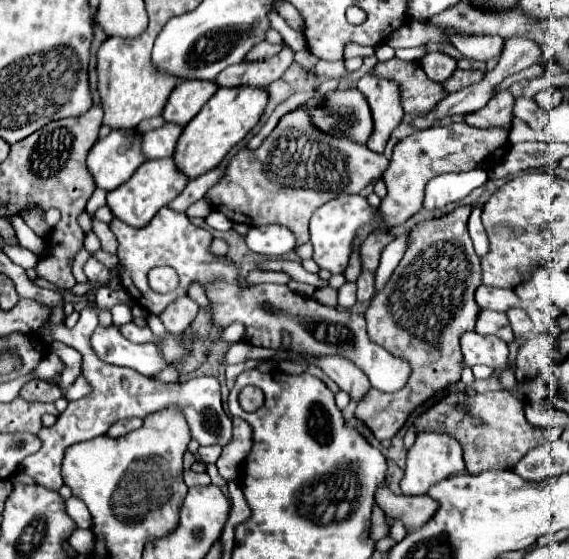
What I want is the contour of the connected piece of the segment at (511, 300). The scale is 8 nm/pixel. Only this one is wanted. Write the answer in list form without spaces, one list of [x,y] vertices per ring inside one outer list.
[[[480,286],[474,294],[476,304],[480,308],[490,308],[496,312],[506,312],[508,308],[518,306],[518,296],[514,294],[514,290],[500,290],[500,288],[488,288],[488,286]]]

